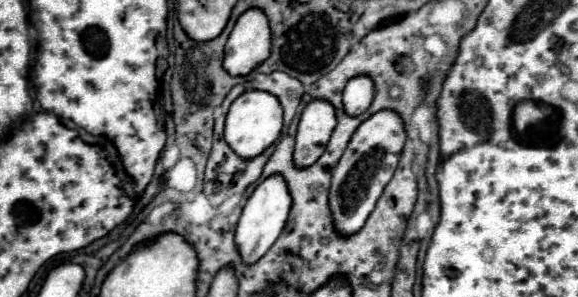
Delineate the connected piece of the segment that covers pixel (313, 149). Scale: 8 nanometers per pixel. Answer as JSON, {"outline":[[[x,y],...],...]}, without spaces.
{"outline":[[[316,99],[306,105],[300,117],[294,147],[294,165],[298,169],[310,167],[320,159],[334,127],[336,127],[336,115],[330,103],[322,103],[320,99]]]}

